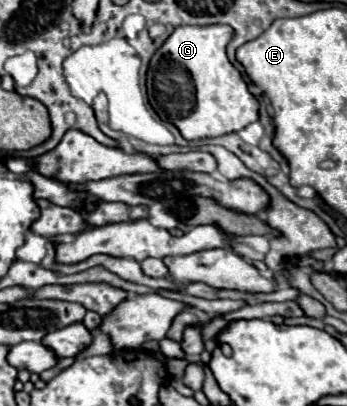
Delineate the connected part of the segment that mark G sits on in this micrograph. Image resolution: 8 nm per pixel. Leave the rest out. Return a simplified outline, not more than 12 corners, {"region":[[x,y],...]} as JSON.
{"region":[[225,24],[179,26],[147,94],[185,140],[239,132],[259,102]]}

